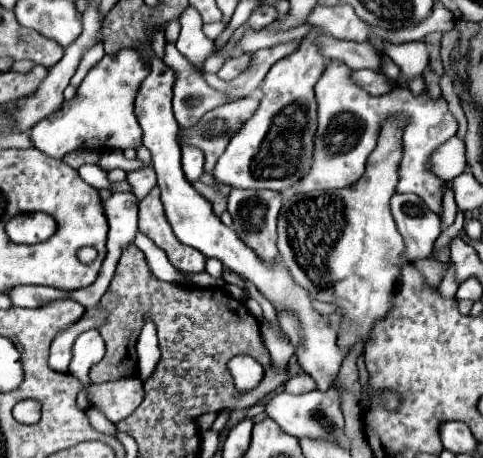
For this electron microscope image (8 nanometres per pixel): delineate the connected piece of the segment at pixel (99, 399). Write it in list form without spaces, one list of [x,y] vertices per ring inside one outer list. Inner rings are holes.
[[[137,376],[106,381],[88,387],[90,403],[100,409],[112,423],[122,421],[140,405],[144,398],[143,382]]]

